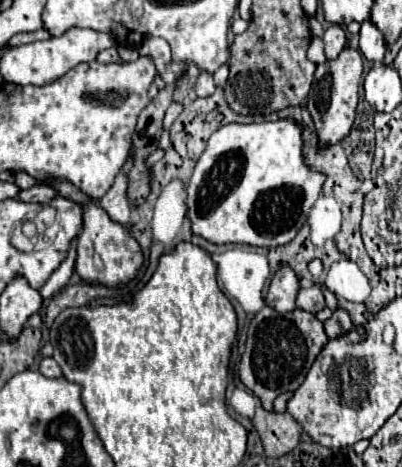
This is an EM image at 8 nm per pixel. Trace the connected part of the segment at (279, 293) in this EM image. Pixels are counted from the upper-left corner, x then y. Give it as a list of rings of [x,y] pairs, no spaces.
[[[281,265],[281,269],[271,279],[265,303],[273,307],[277,313],[289,313],[295,309],[297,291],[299,291],[297,275],[287,265]]]

